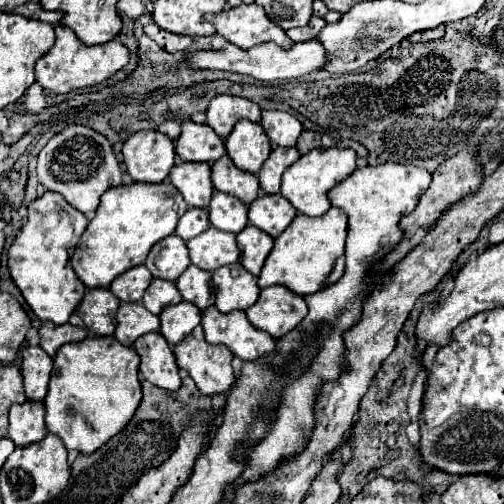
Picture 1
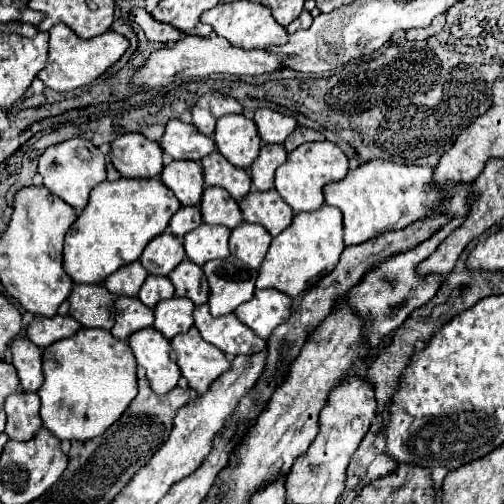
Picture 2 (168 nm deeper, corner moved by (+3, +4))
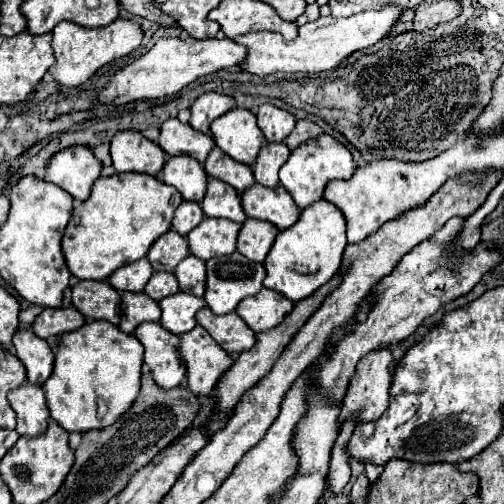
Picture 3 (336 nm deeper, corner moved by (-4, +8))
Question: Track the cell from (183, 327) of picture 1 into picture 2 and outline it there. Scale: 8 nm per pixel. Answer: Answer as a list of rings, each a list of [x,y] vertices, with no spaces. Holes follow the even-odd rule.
[[[173,296],[169,300],[161,300],[153,308],[155,312],[153,328],[171,340],[173,336],[183,334],[193,326],[193,308],[195,304],[189,298]]]

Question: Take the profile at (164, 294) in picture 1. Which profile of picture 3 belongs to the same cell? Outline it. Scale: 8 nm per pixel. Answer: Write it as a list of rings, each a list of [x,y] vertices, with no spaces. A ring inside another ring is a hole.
[[[154,272],[152,278],[148,280],[144,292],[152,298],[152,300],[162,300],[170,294],[176,294],[178,288],[178,280],[172,272]]]

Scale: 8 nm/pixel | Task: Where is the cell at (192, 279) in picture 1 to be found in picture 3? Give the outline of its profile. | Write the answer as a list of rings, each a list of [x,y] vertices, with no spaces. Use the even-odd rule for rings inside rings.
[[[188,256],[184,258],[176,270],[174,270],[180,290],[194,294],[194,296],[202,296],[206,290],[206,264],[204,260],[196,258],[196,256]]]

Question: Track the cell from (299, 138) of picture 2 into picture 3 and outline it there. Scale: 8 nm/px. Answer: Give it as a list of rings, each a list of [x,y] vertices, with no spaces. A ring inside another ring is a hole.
[[[298,120],[292,134],[286,138],[286,146],[290,150],[294,150],[298,144],[302,144],[302,142],[306,142],[310,138],[316,138],[320,134],[322,134],[322,128],[318,124],[314,124],[312,120]]]

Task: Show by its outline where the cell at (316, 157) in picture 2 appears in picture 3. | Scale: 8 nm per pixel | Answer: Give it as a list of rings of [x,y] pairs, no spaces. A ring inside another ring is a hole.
[[[320,134],[318,138],[306,140],[296,150],[292,150],[288,162],[280,168],[280,184],[292,194],[298,208],[306,208],[306,206],[322,200],[324,188],[330,180],[334,180],[334,178],[348,180],[354,174],[354,170],[356,170],[356,164],[352,160],[350,150],[344,144],[340,144],[336,138],[332,138],[328,134]]]

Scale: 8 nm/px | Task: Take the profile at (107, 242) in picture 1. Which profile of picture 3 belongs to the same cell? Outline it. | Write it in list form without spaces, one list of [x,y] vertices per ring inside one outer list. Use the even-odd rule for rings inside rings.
[[[114,174],[110,178],[96,180],[90,198],[82,202],[82,206],[74,208],[72,214],[76,218],[70,218],[64,230],[62,252],[70,272],[80,280],[106,280],[116,268],[144,258],[154,240],[158,240],[162,234],[170,230],[174,212],[182,200],[182,194],[174,186],[168,186],[162,180],[152,178],[148,174]]]

